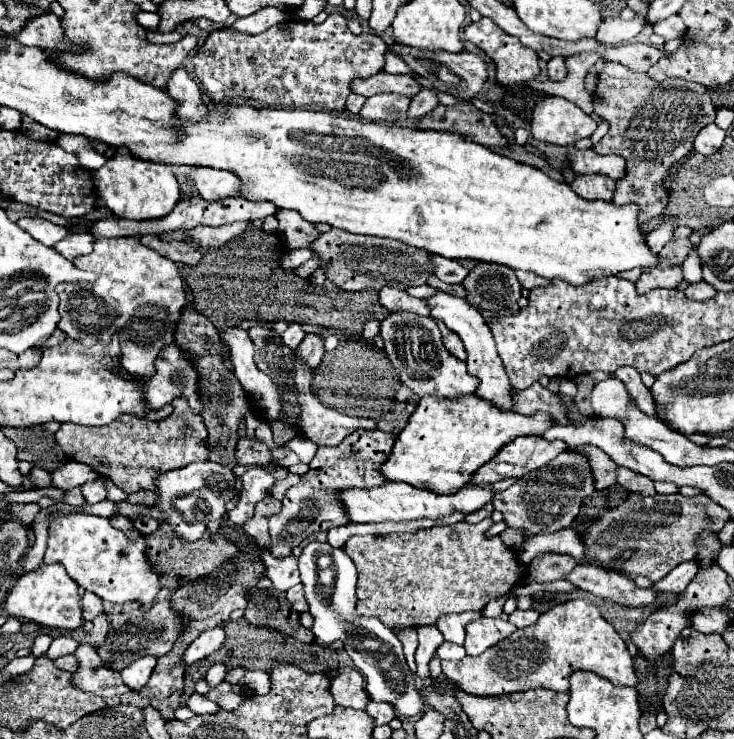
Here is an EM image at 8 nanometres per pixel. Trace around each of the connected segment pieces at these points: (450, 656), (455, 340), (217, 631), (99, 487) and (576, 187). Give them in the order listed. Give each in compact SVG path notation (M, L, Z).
M442 643L436 651L436 655L441 660L460 660L466 656L466 651L462 645L454 645L454 643Z
M436 321L436 325L438 325L440 333L442 333L442 343L444 343L444 347L446 347L456 359L466 361L467 354L464 344L460 341L460 337L456 337L456 333L452 333L450 329L444 329L444 323L442 323L442 321Z
M214 627L214 629L204 629L204 633L200 633L184 651L184 661L186 665L192 665L196 661L200 661L202 657L208 657L210 653L214 653L222 643L224 643L224 629L222 627Z
M96 479L96 481L90 481L90 483L84 483L80 489L82 489L82 495L84 495L84 505L92 505L92 503L104 501L104 499L108 497L106 483L104 483L102 479Z
M580 175L572 183L572 191L586 199L602 199L612 201L614 181L604 175Z

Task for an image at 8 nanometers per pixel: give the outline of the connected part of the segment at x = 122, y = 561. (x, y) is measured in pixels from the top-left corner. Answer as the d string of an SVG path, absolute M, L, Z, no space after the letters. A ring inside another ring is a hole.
M68 513L48 527L48 547L44 563L64 565L84 591L92 591L110 603L138 603L148 605L160 591L160 569L146 557L144 537L130 539L120 529L112 527L108 519L88 513Z

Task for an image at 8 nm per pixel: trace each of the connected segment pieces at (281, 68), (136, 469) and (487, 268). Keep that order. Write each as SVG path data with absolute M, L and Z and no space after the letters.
M334 13L334 15L330 15L322 25L314 25L312 21L284 21L284 23L280 23L280 25L270 27L268 31L264 31L264 33L260 33L260 35L240 33L240 31L236 31L236 29L232 29L232 27L212 31L212 33L208 35L208 39L204 41L204 45L200 47L200 51L194 55L192 63L194 63L194 73L196 73L198 81L202 83L202 91L204 91L214 103L234 101L234 99L240 97L240 99L254 99L254 101L258 101L258 103L262 103L262 105L270 105L270 107L272 107L272 105L282 105L282 107L318 107L318 109L328 109L328 111L342 111L342 109L344 109L344 101L346 101L346 97L350 95L350 81L356 79L356 77L372 77L372 75L380 73L382 67L384 67L384 63L386 63L386 61L384 61L386 51L388 51L388 47L386 47L386 43L384 43L382 37L378 37L378 35L374 35L374 33L354 35L354 33L348 29L348 25L346 25L344 15Z
M178 397L174 401L174 413L162 421L120 415L116 421L104 427L63 423L56 433L56 441L68 459L90 465L100 477L110 479L128 495L140 489L154 491L154 479L160 473L186 467L192 461L208 459L206 437L208 433L204 419L190 411L184 397Z
M478 263L462 281L468 291L466 301L476 309L510 315L520 299L520 283L510 267L496 263Z

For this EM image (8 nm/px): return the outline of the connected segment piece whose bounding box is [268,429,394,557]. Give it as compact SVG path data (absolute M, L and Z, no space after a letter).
M360 429L348 435L338 447L318 447L316 457L310 461L310 471L300 477L298 485L286 491L286 497L282 499L282 511L272 515L268 521L270 531L268 551L274 557L292 555L292 549L300 545L308 535L346 525L348 517L338 501L338 489L386 485L386 479L380 475L380 467L388 459L392 445L394 445L392 433L384 433L380 429L374 431Z

